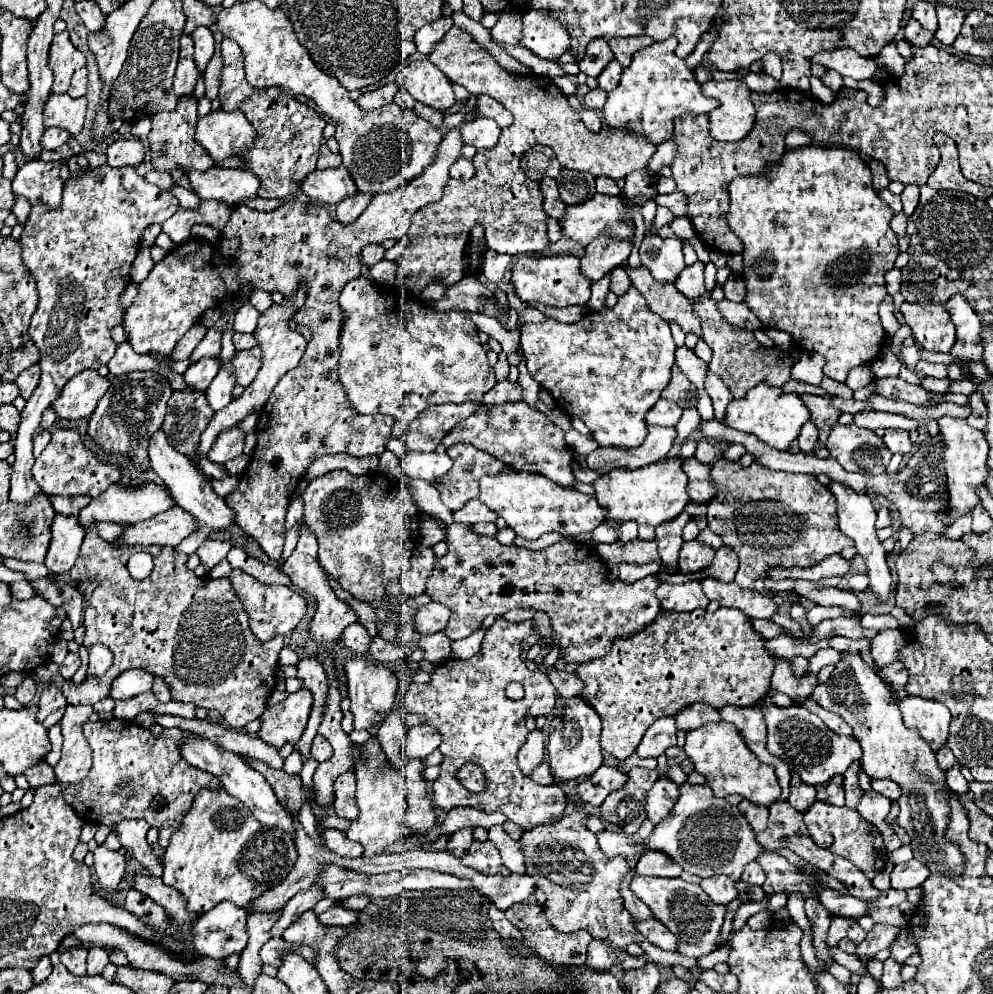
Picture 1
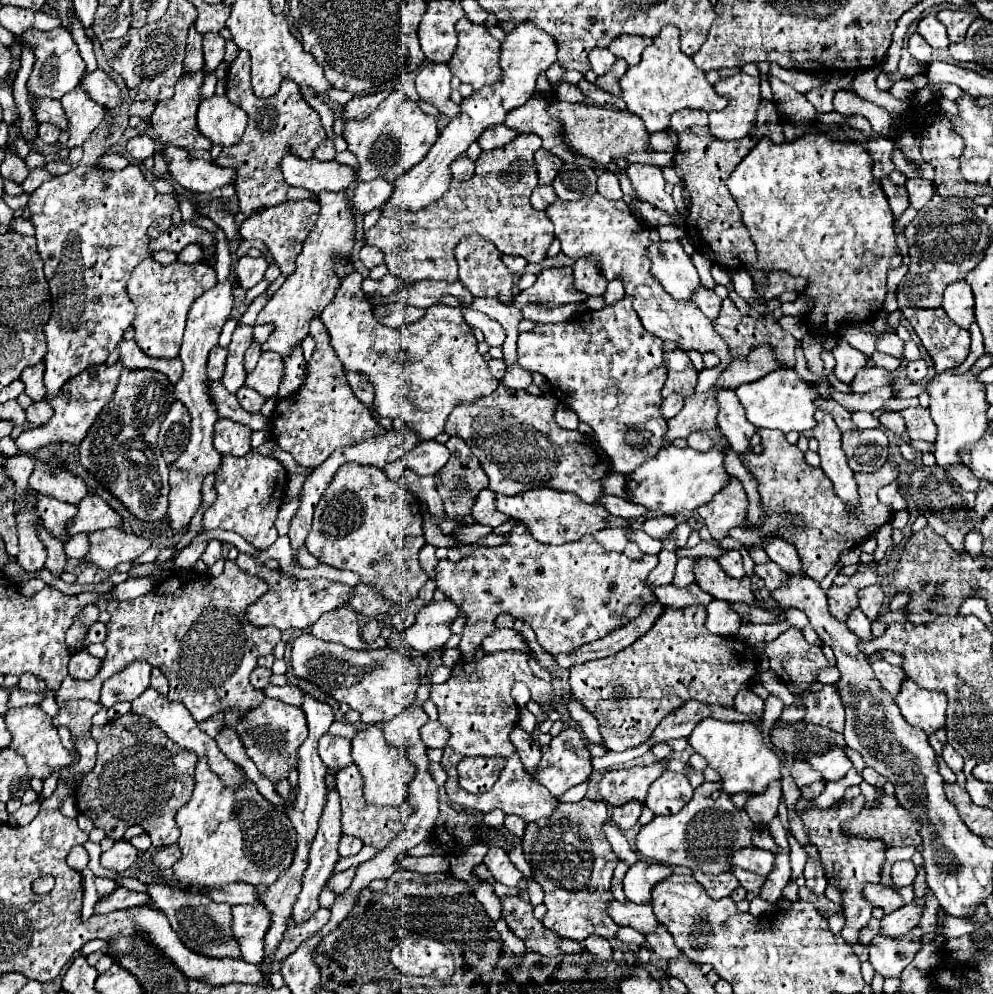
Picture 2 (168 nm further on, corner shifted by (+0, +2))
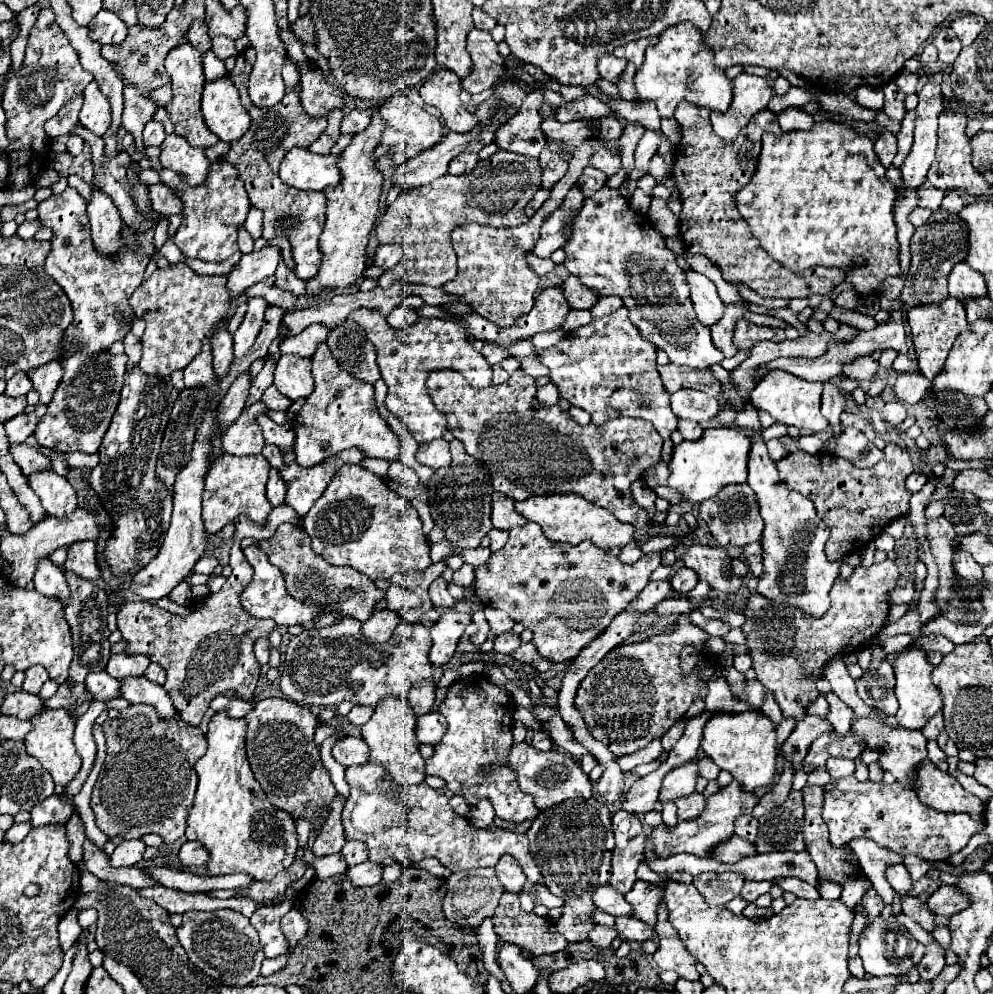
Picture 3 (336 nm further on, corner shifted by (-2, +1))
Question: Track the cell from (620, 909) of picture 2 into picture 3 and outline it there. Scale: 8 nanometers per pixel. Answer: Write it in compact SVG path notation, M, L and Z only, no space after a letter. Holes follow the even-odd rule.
M603 884L601 888L595 890L593 894L593 902L597 904L599 910L619 918L619 916L633 916L633 906L621 896L615 892L613 886L609 884Z

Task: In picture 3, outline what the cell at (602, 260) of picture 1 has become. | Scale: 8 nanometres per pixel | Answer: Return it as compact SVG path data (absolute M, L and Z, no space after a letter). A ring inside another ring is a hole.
M573 274L563 282L563 290L571 308L591 308L599 300L597 292L593 292L591 288L585 288Z

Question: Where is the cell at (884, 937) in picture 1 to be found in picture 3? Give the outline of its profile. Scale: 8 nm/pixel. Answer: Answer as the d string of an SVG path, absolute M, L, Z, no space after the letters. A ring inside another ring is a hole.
M947 884L939 886L939 890L935 890L927 900L929 912L943 914L943 916L953 916L967 906L969 906L969 902L965 900L965 896Z

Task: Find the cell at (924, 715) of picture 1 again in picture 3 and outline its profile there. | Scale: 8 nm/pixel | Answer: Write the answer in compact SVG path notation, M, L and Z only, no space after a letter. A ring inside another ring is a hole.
M909 650L899 654L899 658L893 664L895 668L895 676L897 676L897 686L895 686L895 696L899 700L899 710L895 714L895 720L899 722L899 726L903 728L911 728L911 730L921 730L929 718L933 718L939 710L943 710L943 700L941 700L941 692L939 688L931 682L931 672L933 672L933 664L929 664L925 660L925 652L923 650Z

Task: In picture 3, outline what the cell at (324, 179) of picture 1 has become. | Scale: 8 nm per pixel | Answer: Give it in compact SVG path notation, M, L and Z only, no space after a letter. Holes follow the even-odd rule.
M291 148L279 170L279 178L299 190L321 192L327 186L337 186L341 180L341 170L335 154L313 154L305 148Z

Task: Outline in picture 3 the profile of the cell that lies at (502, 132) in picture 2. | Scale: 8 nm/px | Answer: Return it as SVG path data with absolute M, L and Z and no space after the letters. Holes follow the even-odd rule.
M537 88L525 100L521 110L495 132L495 146L499 150L517 152L523 156L539 156L547 146L547 140L541 132L539 108L543 104L543 92Z

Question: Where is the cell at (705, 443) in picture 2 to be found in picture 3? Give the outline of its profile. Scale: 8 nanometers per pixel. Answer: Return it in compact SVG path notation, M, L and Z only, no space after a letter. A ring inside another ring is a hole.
M687 420L679 422L679 432L683 434L685 440L699 440L703 436L703 428L697 422L687 422Z

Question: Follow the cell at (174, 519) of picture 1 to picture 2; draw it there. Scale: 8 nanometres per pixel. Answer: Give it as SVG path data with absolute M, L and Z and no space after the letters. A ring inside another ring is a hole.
M121 529L95 531L89 535L89 551L83 557L83 563L99 569L117 569L119 563L135 561L149 547L149 539L125 533Z

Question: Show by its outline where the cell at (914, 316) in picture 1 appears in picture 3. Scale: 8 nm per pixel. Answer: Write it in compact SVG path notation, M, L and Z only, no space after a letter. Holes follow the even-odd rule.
M949 296L947 300L943 300L939 304L909 308L907 320L911 326L911 334L913 334L913 346L917 350L919 370L927 380L933 380L941 372L945 358L949 354L949 348L953 346L953 340L957 340L957 336L961 332L965 332L965 328L969 328L967 318L965 318L965 306L959 300L953 300Z

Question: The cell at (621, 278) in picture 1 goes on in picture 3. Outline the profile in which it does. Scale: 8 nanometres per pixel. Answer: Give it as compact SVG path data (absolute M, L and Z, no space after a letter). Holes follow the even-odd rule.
M605 296L601 298L593 308L593 316L605 316L605 314L613 314L615 310L619 310L623 304L621 304L621 298L619 296Z

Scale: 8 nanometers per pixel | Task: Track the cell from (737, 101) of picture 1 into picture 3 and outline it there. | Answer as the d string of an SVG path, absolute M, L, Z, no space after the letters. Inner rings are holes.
M741 72L733 80L733 102L729 110L711 114L713 132L725 142L737 138L737 134L749 124L751 116L767 106L771 96L773 90L767 78Z

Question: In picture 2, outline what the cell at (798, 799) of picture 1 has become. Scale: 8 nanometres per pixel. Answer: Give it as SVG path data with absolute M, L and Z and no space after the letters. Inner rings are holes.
M797 759L797 761L793 763L791 773L793 773L793 779L795 779L797 787L803 787L803 785L809 785L809 783L819 781L819 771L815 771L815 769L813 769L809 763L805 763L803 759Z

